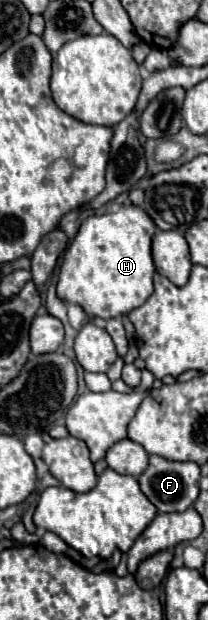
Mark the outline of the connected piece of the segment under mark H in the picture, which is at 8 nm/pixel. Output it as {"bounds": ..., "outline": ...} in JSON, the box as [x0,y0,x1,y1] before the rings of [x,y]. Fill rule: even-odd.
{"bounds":[58,206,156,318],"outline":[[[124,206],[118,212],[108,212],[102,216],[88,216],[80,230],[64,254],[64,262],[60,266],[58,278],[58,296],[68,304],[80,304],[86,314],[92,318],[116,318],[120,314],[128,314],[130,310],[142,306],[146,298],[152,294],[152,278],[154,278],[154,262],[152,262],[152,236],[156,232],[154,222],[140,206]]]}

